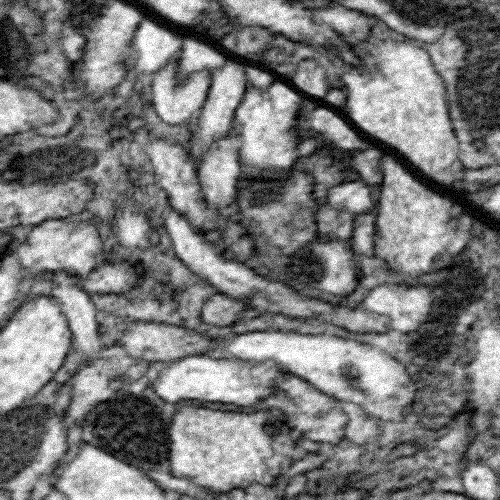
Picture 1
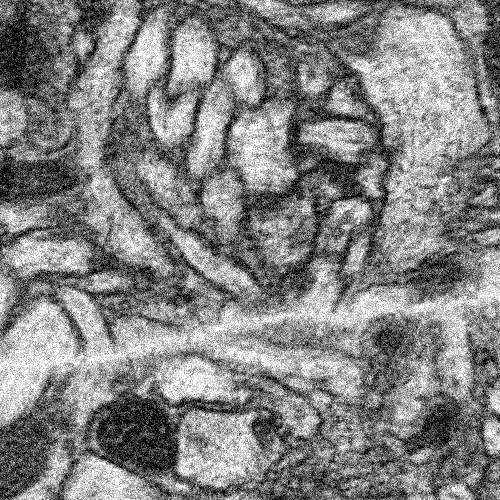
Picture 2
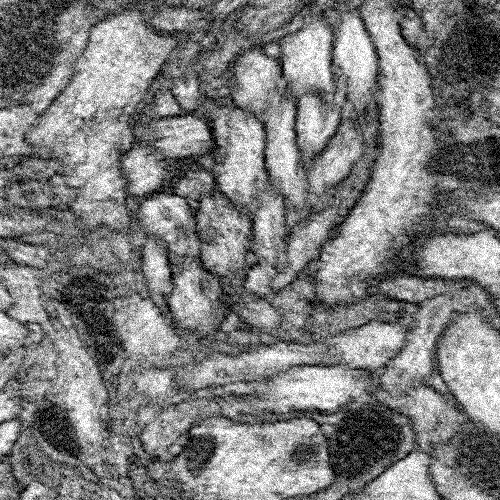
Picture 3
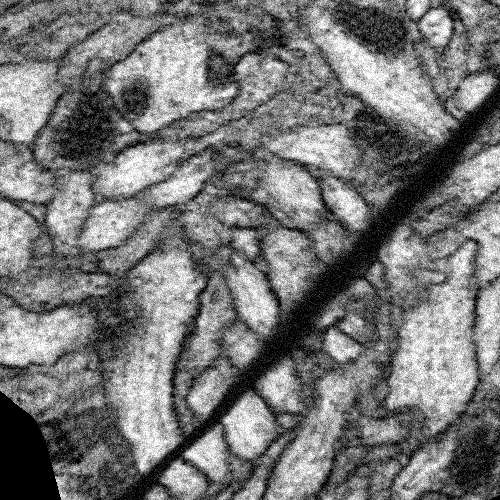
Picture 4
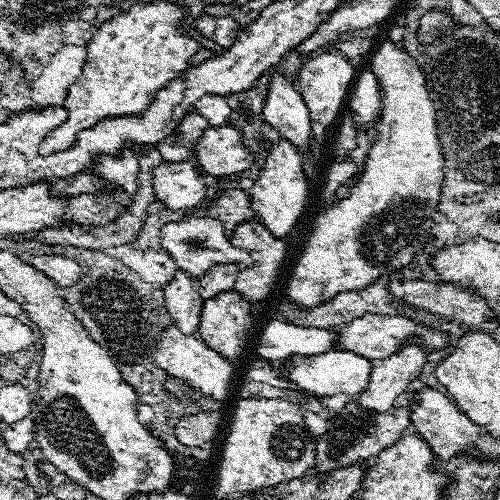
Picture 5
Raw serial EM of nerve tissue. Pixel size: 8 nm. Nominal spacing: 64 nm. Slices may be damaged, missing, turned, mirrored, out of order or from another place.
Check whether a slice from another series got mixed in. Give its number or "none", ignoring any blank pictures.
none

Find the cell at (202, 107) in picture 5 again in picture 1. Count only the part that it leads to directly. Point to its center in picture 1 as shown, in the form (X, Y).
(309, 81)

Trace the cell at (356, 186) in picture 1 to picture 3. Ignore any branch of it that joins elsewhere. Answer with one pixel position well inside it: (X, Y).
(167, 216)

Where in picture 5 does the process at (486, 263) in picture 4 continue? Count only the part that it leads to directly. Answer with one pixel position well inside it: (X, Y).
(10, 157)

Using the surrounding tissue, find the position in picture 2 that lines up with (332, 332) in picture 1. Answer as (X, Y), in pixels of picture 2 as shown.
(300, 339)

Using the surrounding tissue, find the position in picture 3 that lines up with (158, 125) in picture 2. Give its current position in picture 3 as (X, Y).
(331, 118)

